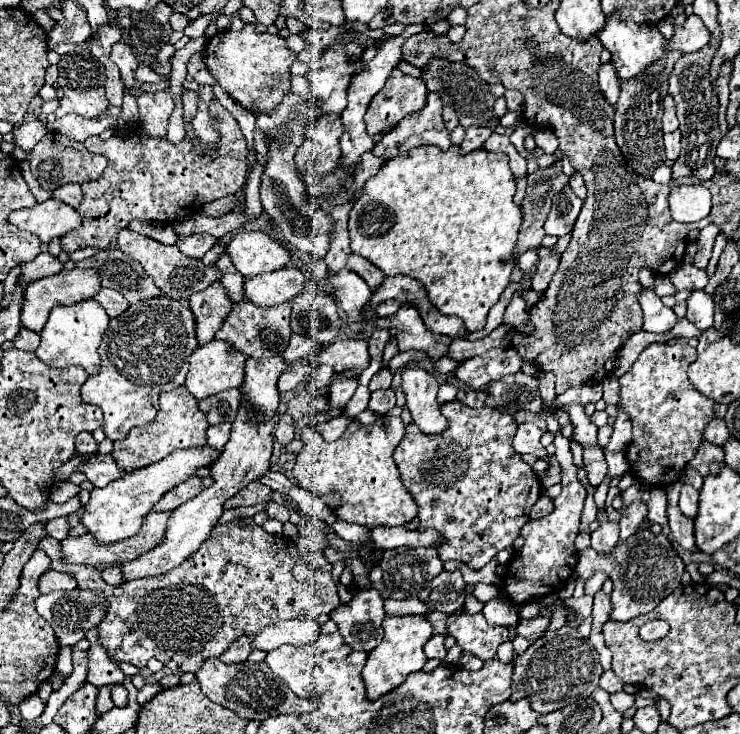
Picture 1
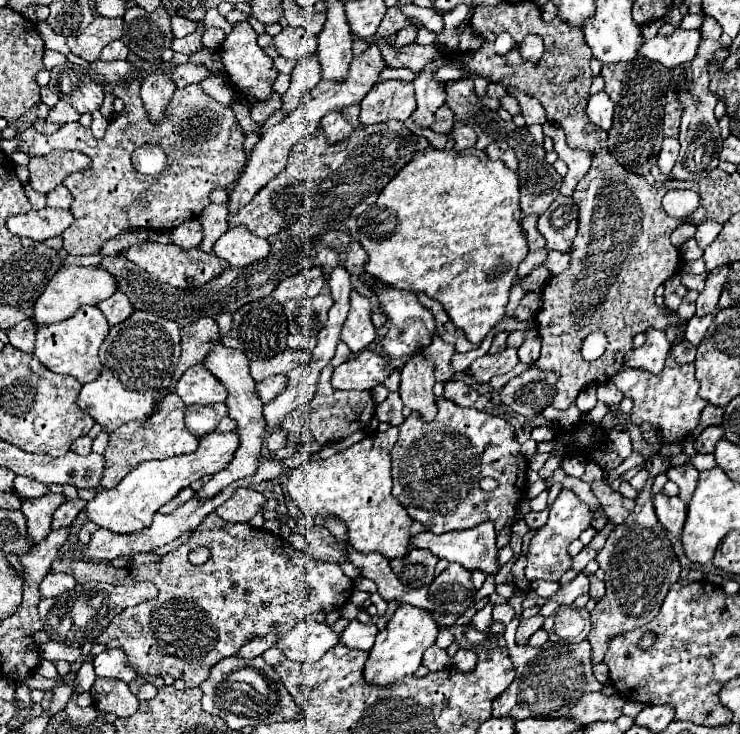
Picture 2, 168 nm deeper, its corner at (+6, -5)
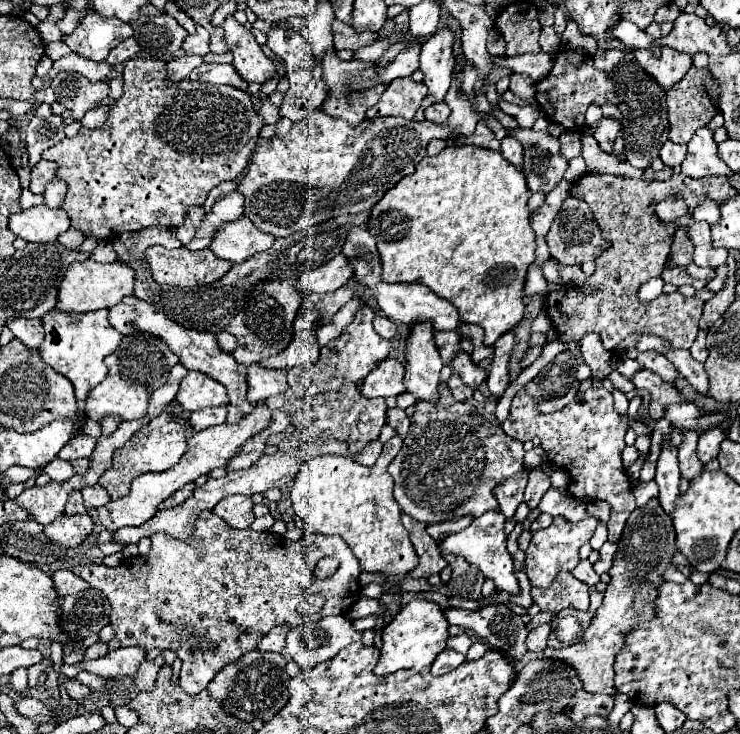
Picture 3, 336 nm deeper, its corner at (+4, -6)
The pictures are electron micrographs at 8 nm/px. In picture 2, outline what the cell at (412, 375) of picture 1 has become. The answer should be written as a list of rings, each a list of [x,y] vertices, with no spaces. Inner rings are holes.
[[[418,350],[402,368],[400,398],[404,406],[408,406],[412,412],[418,412],[424,422],[432,422],[436,418],[436,400],[432,394],[434,382],[432,364],[428,364]]]

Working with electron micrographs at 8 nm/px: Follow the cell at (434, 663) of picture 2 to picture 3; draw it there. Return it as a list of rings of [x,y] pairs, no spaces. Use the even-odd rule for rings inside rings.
[[[444,649],[444,651],[436,657],[436,661],[432,663],[432,673],[434,673],[434,675],[444,675],[444,673],[456,669],[460,663],[464,663],[464,659],[466,659],[464,655],[456,653],[456,651],[452,651],[452,649]]]

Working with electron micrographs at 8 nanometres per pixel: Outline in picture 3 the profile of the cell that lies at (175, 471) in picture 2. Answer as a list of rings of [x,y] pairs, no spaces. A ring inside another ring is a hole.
[[[258,403],[258,405],[254,405],[252,413],[244,415],[238,423],[222,423],[222,425],[208,427],[204,431],[192,433],[186,441],[186,445],[188,445],[186,453],[182,455],[182,459],[174,467],[170,467],[168,471],[162,471],[162,473],[138,475],[132,481],[132,489],[130,489],[128,497],[110,501],[108,505],[98,509],[98,517],[104,525],[104,529],[114,533],[114,531],[118,531],[120,527],[126,527],[126,525],[132,527],[132,525],[146,523],[154,515],[154,509],[158,509],[158,503],[162,503],[166,497],[170,497],[182,485],[192,483],[196,477],[208,475],[216,467],[226,467],[226,461],[240,449],[240,445],[246,439],[250,439],[250,437],[258,435],[260,431],[264,431],[266,427],[270,427],[270,421],[272,421],[272,411],[266,407],[266,403]]]

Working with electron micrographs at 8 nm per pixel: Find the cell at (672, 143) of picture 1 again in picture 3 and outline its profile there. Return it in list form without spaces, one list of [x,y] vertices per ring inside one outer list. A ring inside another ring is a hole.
[[[666,141],[660,149],[660,157],[666,165],[674,167],[674,165],[680,165],[686,157],[686,145],[678,145],[678,143],[672,143],[672,141]]]

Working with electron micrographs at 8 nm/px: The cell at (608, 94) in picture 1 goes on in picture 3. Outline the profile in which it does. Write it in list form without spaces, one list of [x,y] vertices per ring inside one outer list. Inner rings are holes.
[[[604,117],[604,119],[600,121],[600,125],[598,125],[596,133],[594,133],[594,139],[598,141],[598,145],[600,145],[600,149],[602,149],[604,153],[614,155],[612,149],[614,149],[614,139],[616,139],[616,133],[618,133],[618,131],[620,131],[620,123],[618,123],[618,121],[608,119],[608,117]]]

